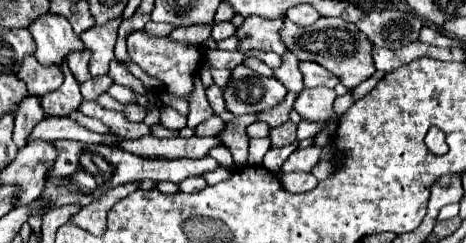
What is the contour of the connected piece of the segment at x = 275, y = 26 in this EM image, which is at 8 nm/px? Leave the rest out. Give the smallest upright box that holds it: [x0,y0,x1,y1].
[238,18,288,56]

